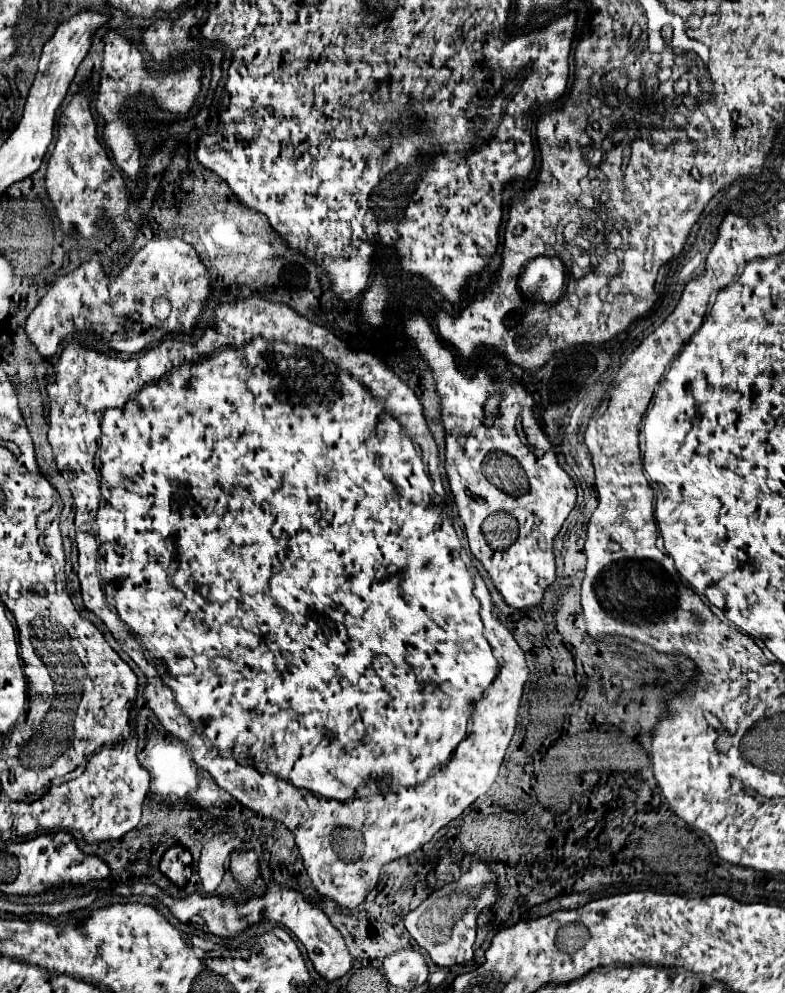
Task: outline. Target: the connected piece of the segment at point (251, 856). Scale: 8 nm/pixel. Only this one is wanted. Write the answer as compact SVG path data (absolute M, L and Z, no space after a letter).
M255 851L234 852L231 855L229 871L231 871L231 875L233 875L233 879L237 883L253 885L255 879L259 877L259 858L257 853Z

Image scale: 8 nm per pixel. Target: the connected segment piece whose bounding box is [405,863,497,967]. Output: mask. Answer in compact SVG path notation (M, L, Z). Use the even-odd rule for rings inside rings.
M473 863L471 869L459 879L453 881L435 893L431 893L415 911L405 917L405 929L415 939L415 943L427 951L431 961L437 967L451 967L465 963L473 957L475 941L475 919L479 911L497 901L497 887L493 873L485 863Z

